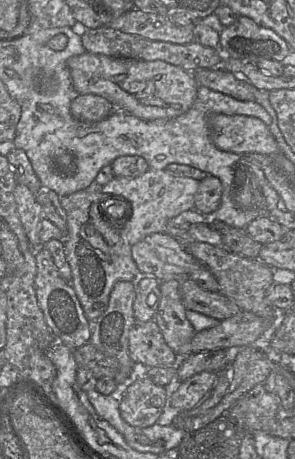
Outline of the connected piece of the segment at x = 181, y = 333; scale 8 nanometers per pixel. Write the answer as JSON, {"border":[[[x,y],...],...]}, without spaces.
{"border":[[[160,282],[160,300],[153,321],[159,326],[167,345],[185,358],[191,353],[191,340],[196,331],[186,317],[186,307],[180,292],[181,282]]]}

